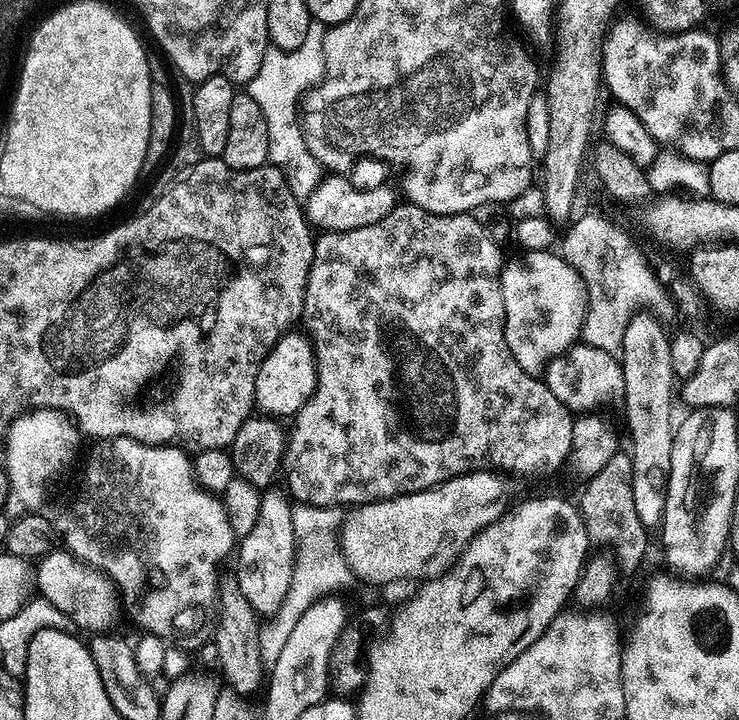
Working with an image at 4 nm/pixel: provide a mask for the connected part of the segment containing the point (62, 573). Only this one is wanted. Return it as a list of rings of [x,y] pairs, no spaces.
[[[67,550],[50,551],[38,560],[34,568],[34,588],[39,599],[62,610],[77,629],[89,628],[92,634],[111,633],[120,612],[122,616],[122,597],[111,578]]]

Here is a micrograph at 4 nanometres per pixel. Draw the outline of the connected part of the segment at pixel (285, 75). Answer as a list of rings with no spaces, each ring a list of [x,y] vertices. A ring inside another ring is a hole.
[[[314,22],[306,34],[306,42],[302,42],[298,50],[283,52],[281,48],[270,46],[262,58],[262,66],[258,66],[258,74],[254,74],[254,78],[246,85],[250,98],[254,98],[254,102],[258,102],[262,109],[262,114],[266,114],[266,130],[270,130],[269,161],[275,167],[287,170],[288,182],[296,190],[300,190],[303,184],[305,189],[315,188],[322,176],[316,159],[306,146],[304,131],[300,129],[298,101],[309,86],[324,79],[325,31],[325,25]]]

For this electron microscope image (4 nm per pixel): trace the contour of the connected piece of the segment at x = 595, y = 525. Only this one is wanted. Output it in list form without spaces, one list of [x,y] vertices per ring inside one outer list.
[[[618,450],[598,474],[587,479],[584,493],[578,499],[580,516],[586,526],[589,545],[607,550],[614,557],[621,573],[632,572],[644,560],[648,552],[649,529],[645,528],[638,509],[634,506],[634,486],[632,485],[632,458],[627,451]]]

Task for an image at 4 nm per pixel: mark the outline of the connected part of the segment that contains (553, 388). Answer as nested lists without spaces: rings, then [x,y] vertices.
[[[577,342],[567,348],[562,355],[549,362],[542,377],[548,385],[550,394],[558,398],[574,414],[592,414],[604,410],[607,404],[624,399],[624,365],[617,357],[606,354],[606,350],[598,350],[594,346]]]

